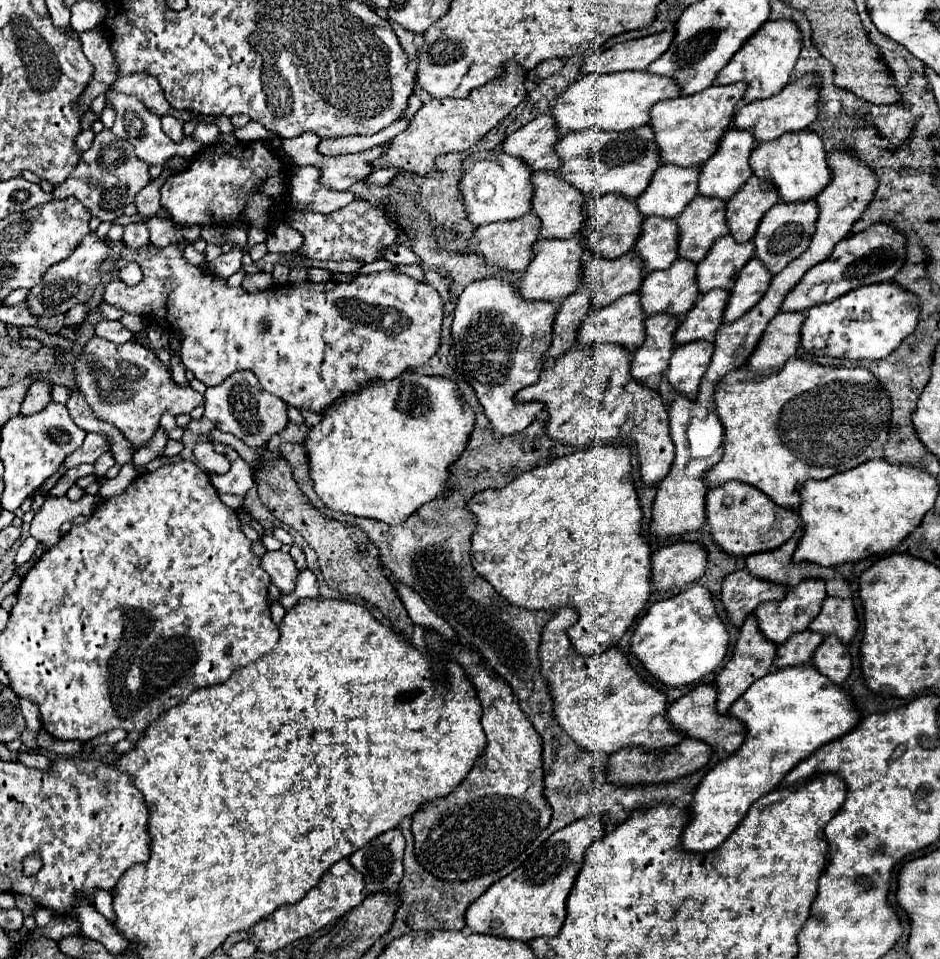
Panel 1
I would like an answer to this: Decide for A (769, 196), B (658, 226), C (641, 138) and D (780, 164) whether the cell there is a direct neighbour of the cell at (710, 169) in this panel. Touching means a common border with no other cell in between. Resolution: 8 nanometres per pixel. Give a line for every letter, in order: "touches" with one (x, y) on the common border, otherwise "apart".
A: touches (740, 188)
B: apart
C: apart
D: touches (748, 160)

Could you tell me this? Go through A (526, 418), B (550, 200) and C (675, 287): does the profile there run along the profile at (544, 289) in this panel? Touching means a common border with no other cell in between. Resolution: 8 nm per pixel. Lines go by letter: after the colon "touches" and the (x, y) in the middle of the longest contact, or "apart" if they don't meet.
A: touches (533, 301)
B: touches (558, 238)
C: apart

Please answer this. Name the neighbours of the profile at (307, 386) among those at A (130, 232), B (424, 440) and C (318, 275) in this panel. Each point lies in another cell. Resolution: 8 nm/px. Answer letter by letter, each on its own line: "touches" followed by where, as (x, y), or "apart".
A: touches (136, 248)
B: touches (364, 385)
C: touches (319, 282)

